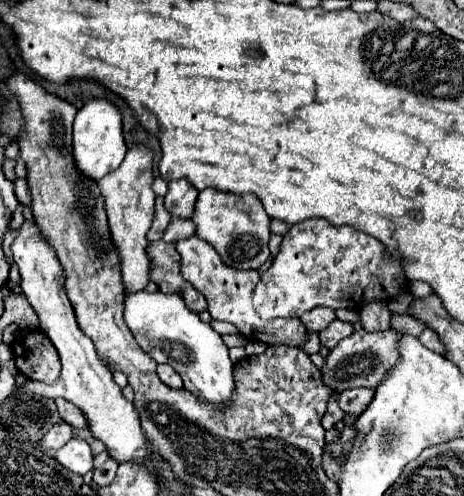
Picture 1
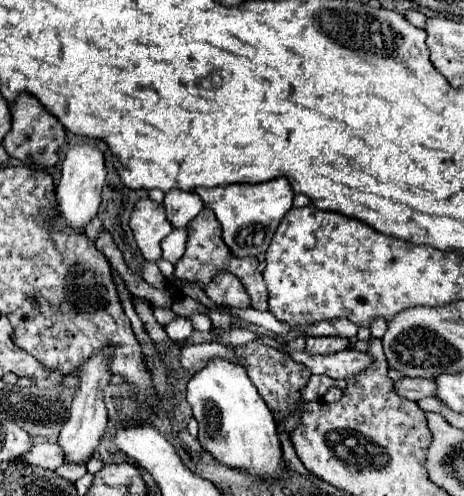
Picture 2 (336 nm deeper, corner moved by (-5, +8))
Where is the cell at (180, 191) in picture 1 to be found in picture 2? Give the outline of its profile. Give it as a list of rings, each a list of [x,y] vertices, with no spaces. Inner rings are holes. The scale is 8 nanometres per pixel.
[[[168,192],[164,198],[164,206],[166,216],[174,228],[186,228],[186,224],[190,224],[204,208],[196,192]]]

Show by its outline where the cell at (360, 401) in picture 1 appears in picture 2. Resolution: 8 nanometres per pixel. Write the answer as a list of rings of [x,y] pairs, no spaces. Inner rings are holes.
[[[400,378],[394,382],[394,388],[398,396],[418,402],[424,396],[434,396],[436,382],[430,378]]]

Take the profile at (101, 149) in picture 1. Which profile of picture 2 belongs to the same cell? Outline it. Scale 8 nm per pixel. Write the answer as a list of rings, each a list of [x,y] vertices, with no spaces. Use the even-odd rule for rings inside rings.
[[[76,144],[76,146],[68,148],[66,158],[62,162],[62,178],[60,178],[60,184],[56,186],[58,210],[60,210],[62,218],[66,220],[66,226],[70,226],[72,230],[84,232],[86,224],[98,212],[100,200],[102,200],[100,194],[102,194],[106,174],[108,174],[108,170],[106,170],[104,154],[100,152],[98,146],[94,146],[94,144]]]

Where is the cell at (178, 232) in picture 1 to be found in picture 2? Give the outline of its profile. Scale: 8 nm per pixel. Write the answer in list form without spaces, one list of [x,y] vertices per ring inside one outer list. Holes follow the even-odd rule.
[[[192,314],[190,316],[190,320],[196,330],[200,330],[202,332],[208,332],[213,329],[212,323],[207,315],[203,314]]]

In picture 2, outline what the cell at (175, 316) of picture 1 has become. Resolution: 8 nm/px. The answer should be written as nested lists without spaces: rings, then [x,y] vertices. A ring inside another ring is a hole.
[[[212,358],[198,374],[190,378],[186,400],[200,426],[198,440],[214,458],[226,466],[260,474],[260,478],[284,474],[276,420],[240,364],[224,358]]]

